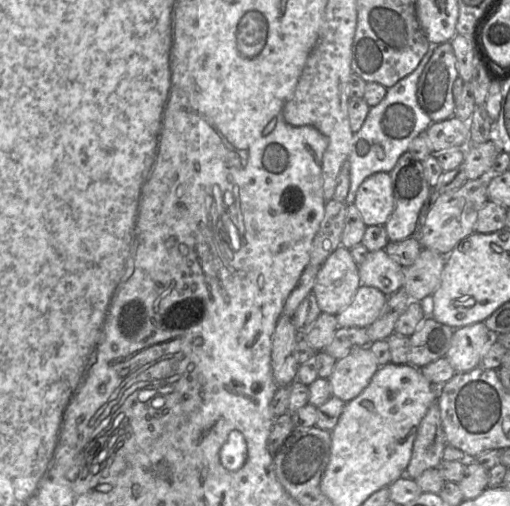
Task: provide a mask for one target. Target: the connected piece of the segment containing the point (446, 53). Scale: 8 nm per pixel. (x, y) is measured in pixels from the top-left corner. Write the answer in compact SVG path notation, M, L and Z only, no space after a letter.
M451 43L433 46L432 56L418 79L417 98L432 122L439 122L454 116L453 85L459 74Z

